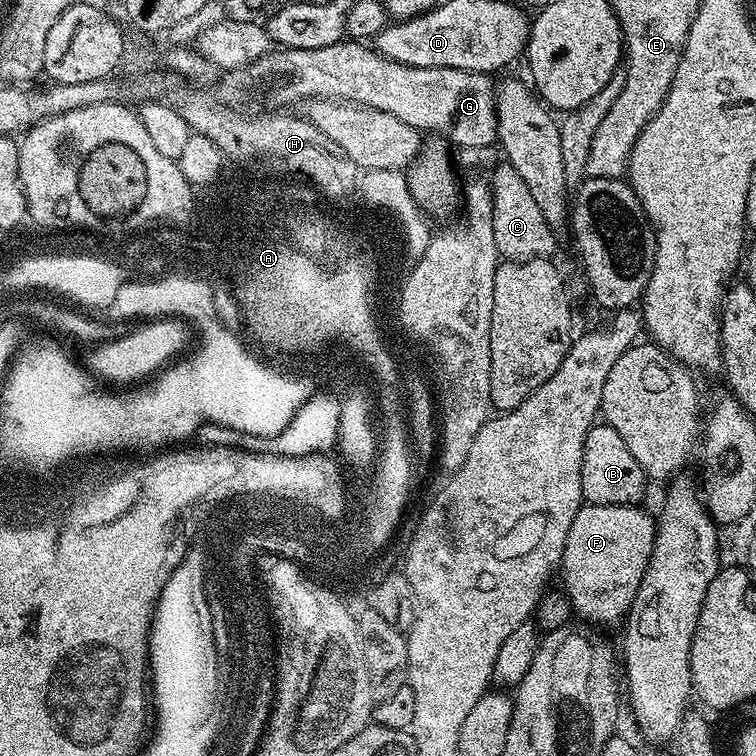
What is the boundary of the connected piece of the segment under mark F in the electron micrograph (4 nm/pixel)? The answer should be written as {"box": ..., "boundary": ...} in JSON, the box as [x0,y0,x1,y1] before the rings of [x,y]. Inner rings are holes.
{"box":[562,503,656,625],"boundary":[[[585,503],[578,514],[574,514],[574,522],[570,522],[562,561],[562,588],[572,604],[573,613],[577,617],[580,615],[589,625],[619,625],[627,617],[628,609],[638,594],[656,537],[653,513],[642,509],[630,504]]]}

